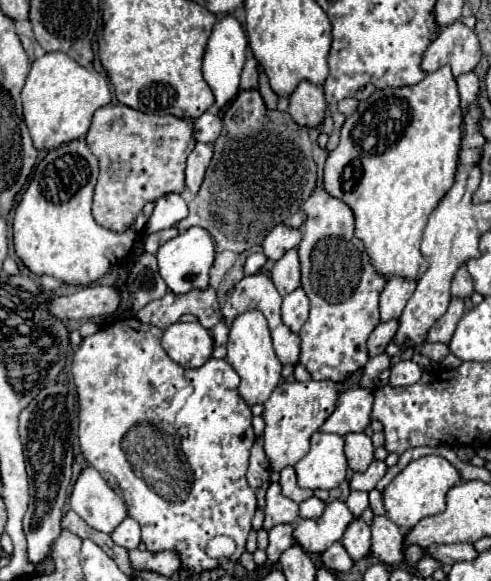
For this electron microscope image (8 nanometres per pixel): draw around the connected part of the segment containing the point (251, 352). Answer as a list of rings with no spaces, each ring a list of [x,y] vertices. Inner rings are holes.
[[[246,311],[240,317],[236,317],[234,325],[230,327],[230,339],[228,339],[228,355],[226,361],[236,369],[240,375],[240,385],[238,385],[238,395],[246,401],[248,407],[266,403],[268,397],[272,395],[274,387],[280,381],[280,371],[282,363],[278,361],[274,349],[272,349],[272,339],[268,331],[268,323],[260,311]]]

